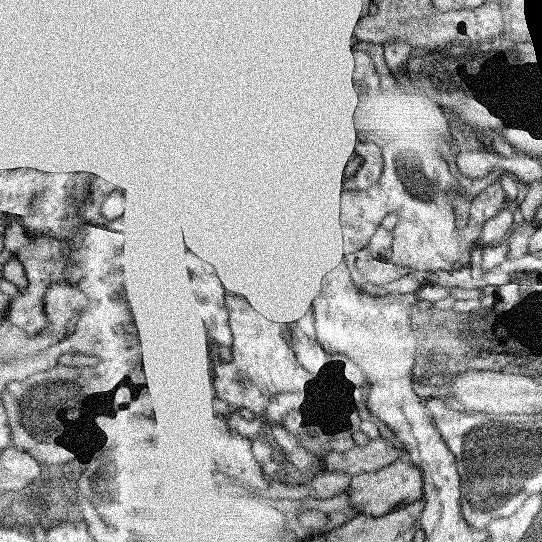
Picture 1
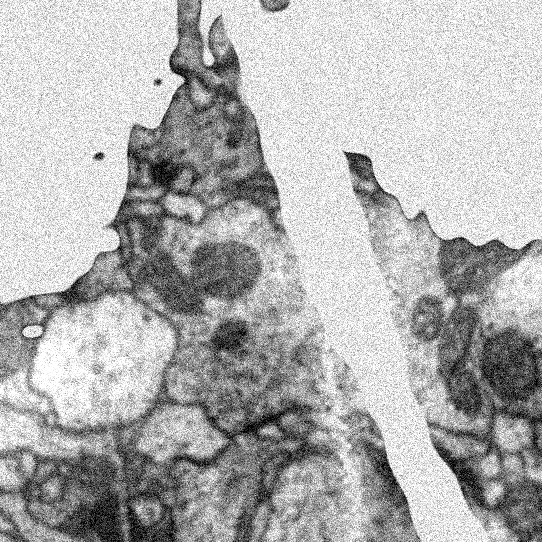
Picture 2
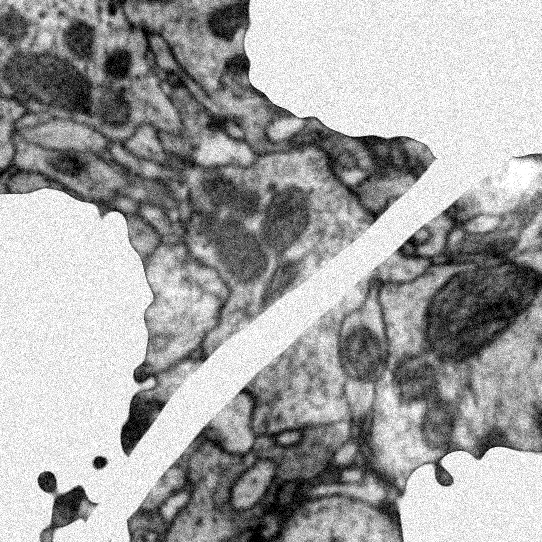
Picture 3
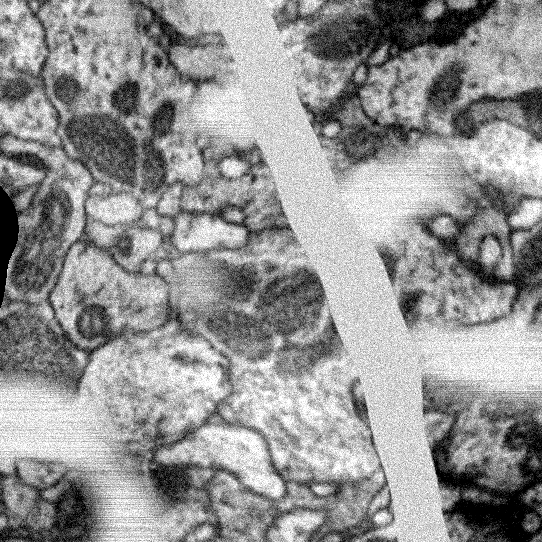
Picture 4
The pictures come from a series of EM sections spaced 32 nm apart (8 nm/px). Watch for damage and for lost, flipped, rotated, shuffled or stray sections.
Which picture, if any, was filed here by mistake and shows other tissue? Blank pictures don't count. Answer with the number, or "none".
1

